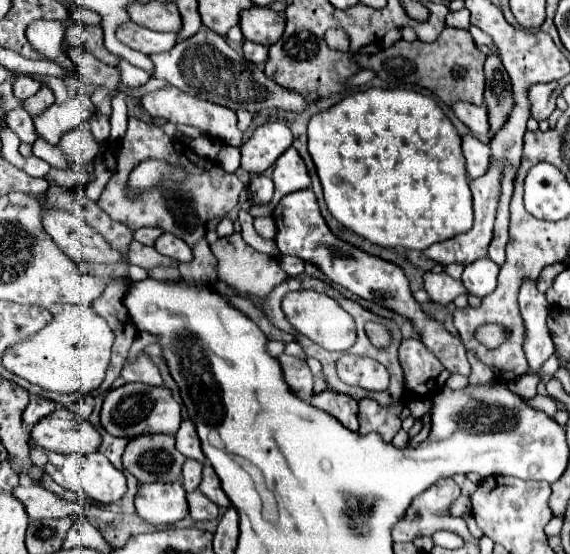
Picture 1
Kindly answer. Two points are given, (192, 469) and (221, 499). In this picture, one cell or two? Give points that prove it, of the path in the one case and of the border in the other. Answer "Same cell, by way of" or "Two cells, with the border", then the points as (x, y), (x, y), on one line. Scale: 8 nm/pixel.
Two cells, with the border (198, 490), (199, 485), (201, 484), (202, 470), (204, 464)

